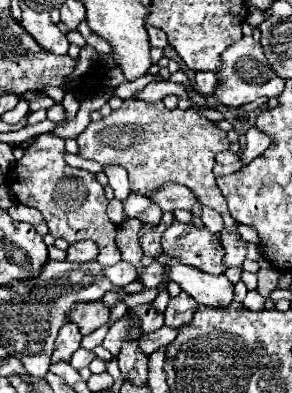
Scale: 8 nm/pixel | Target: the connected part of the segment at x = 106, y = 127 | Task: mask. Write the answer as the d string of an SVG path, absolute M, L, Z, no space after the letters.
M124 100L120 110L114 110L110 116L102 118L100 122L90 122L90 126L82 134L78 134L76 142L78 142L78 154L82 158L96 160L102 168L108 168L108 166L114 166L114 164L126 168L132 192L136 192L136 194L150 196L150 194L154 194L154 190L162 188L160 184L168 184L168 182L188 186L198 196L200 204L210 206L218 214L222 214L224 224L226 224L224 228L238 236L238 226L240 224L230 216L230 212L226 208L226 200L224 200L224 196L222 196L222 192L216 184L216 178L212 174L214 156L222 150L228 150L230 142L228 142L224 130L214 128L212 122L208 118L200 116L196 110L192 110L192 108L188 108L188 110L178 110L178 108L168 110L162 102L148 104L144 100Z

